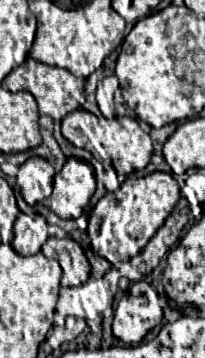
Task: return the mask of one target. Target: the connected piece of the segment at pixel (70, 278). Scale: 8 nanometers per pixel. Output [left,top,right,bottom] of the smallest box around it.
[41,238,91,287]

